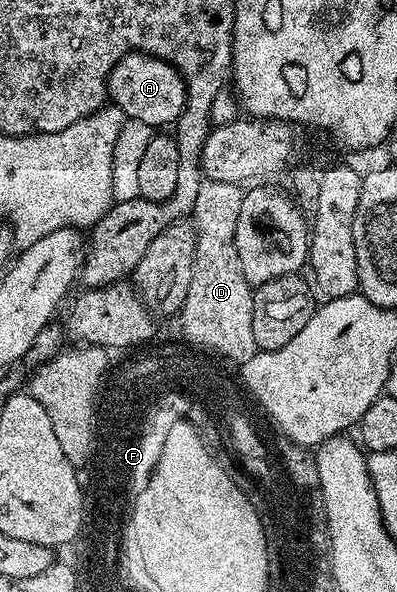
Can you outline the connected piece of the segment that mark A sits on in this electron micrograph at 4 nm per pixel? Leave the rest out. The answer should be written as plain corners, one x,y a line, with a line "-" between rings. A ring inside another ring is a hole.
125,54
112,68
106,88
109,101
123,110
127,119
143,121
153,128
166,128
169,122
170,125
177,123
186,103
186,85
177,68
150,54

